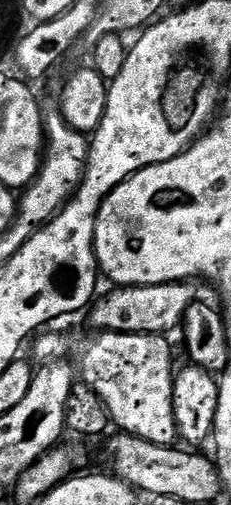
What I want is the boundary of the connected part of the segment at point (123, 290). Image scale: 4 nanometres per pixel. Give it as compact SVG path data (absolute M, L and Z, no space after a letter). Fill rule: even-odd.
M188 281L145 287L120 287L109 296L101 298L91 308L92 323L100 333L120 331L124 335L164 335L175 327L177 330L183 324L186 309L197 302L198 295L192 287L195 286Z

